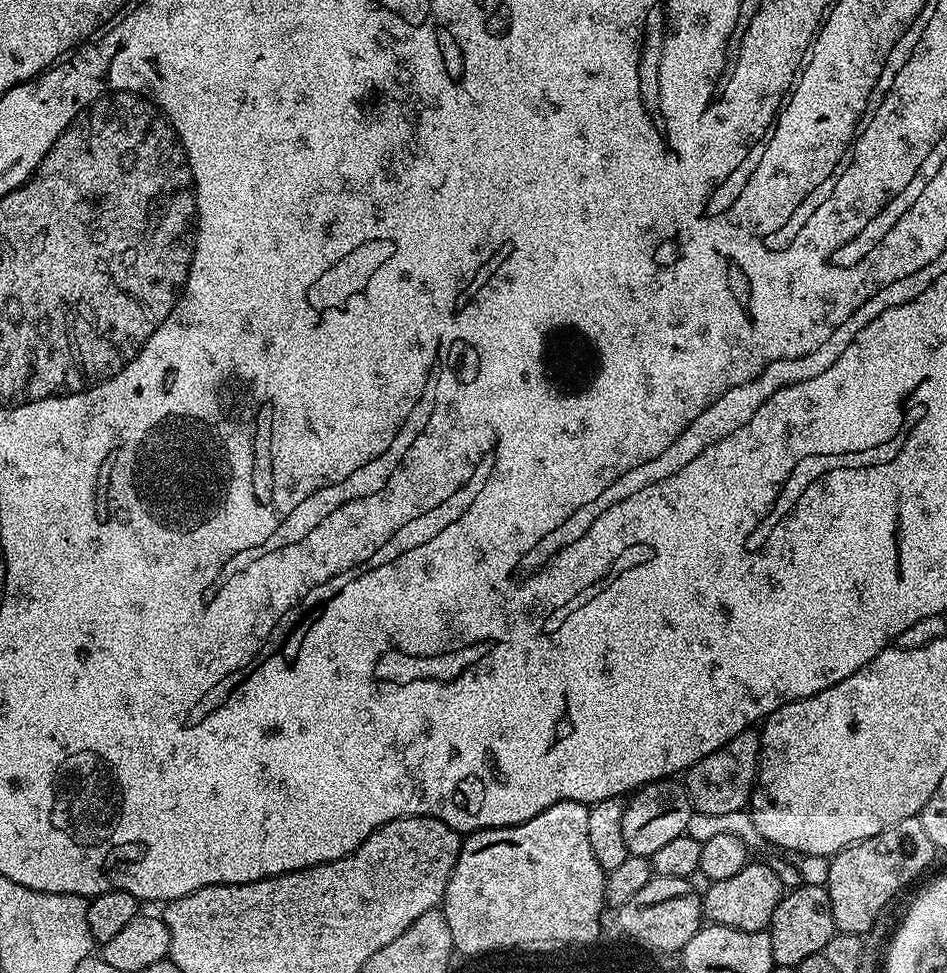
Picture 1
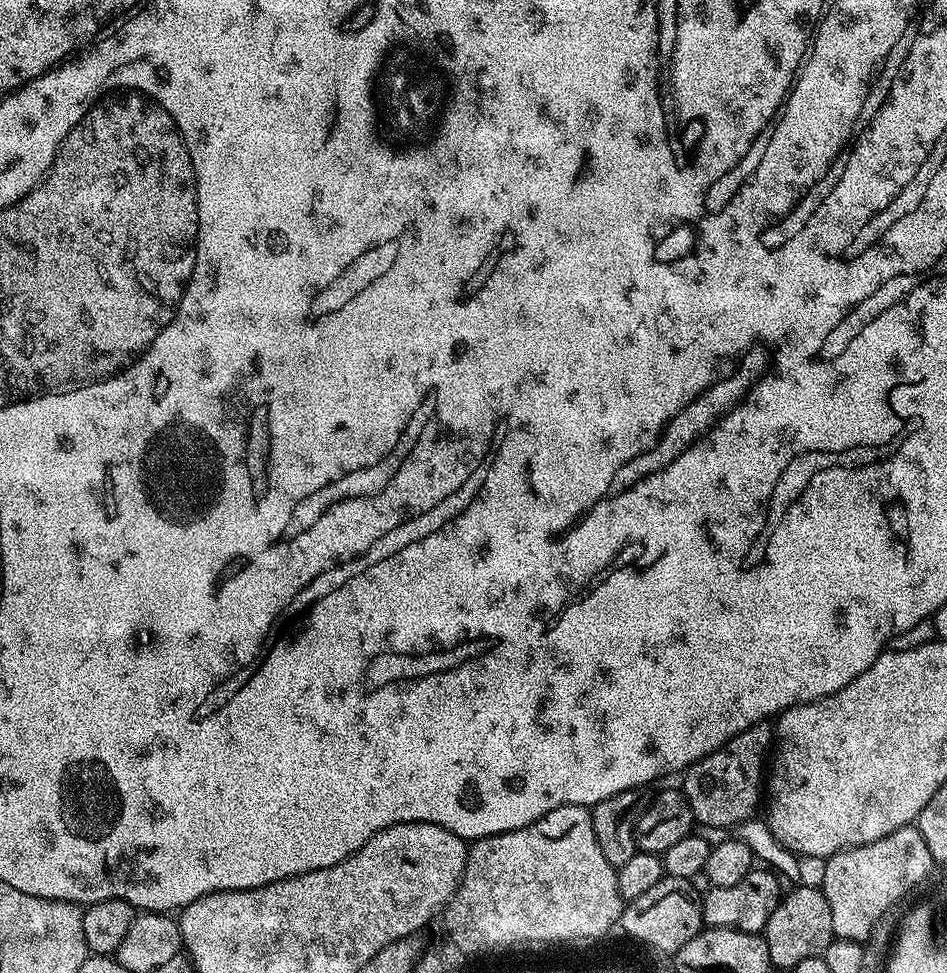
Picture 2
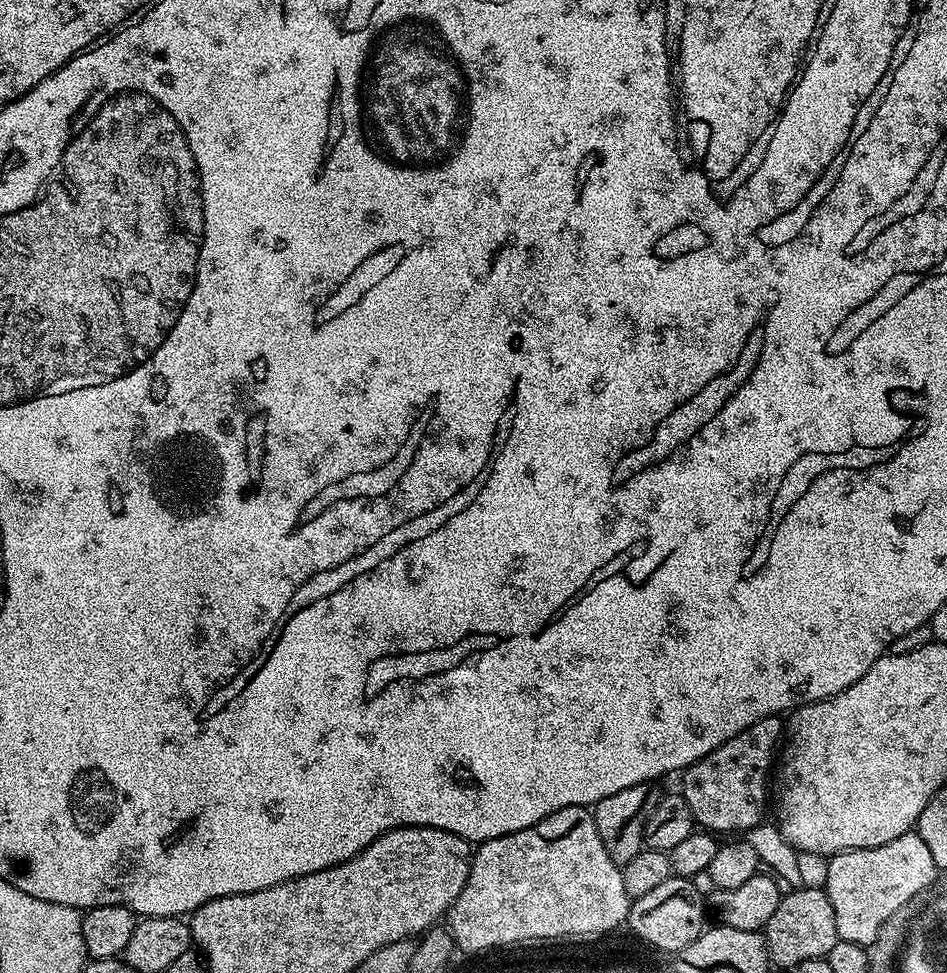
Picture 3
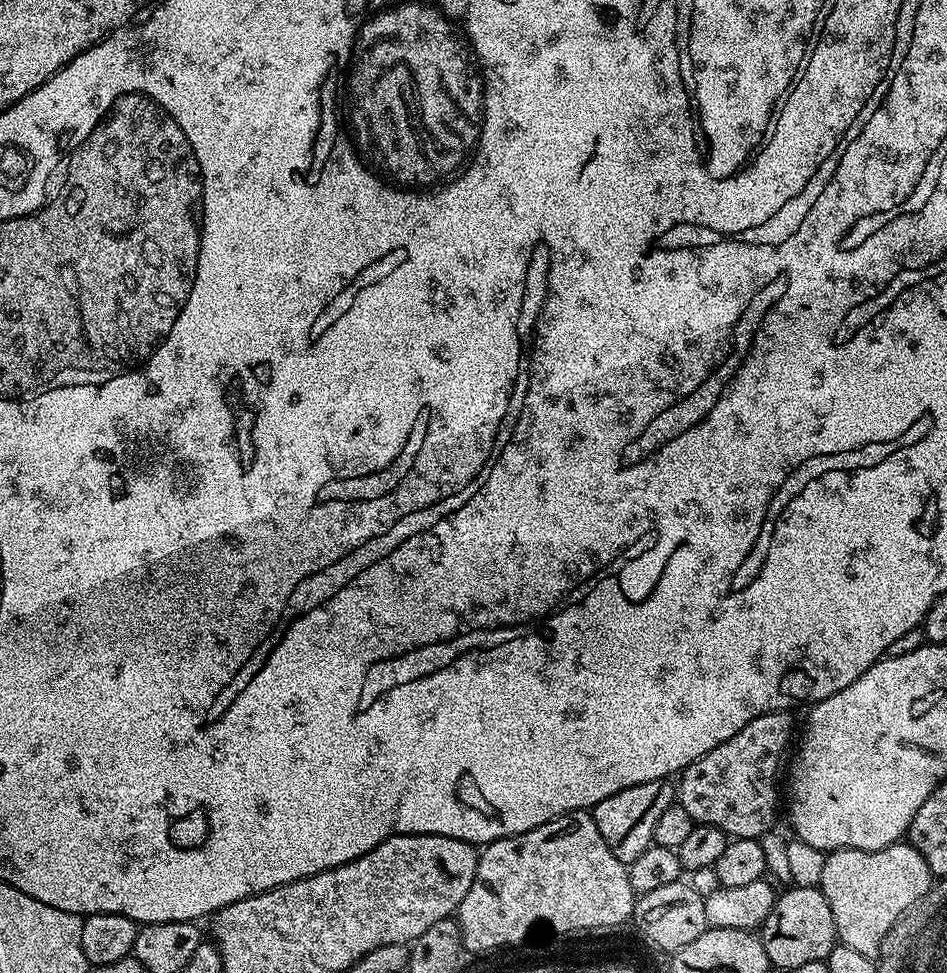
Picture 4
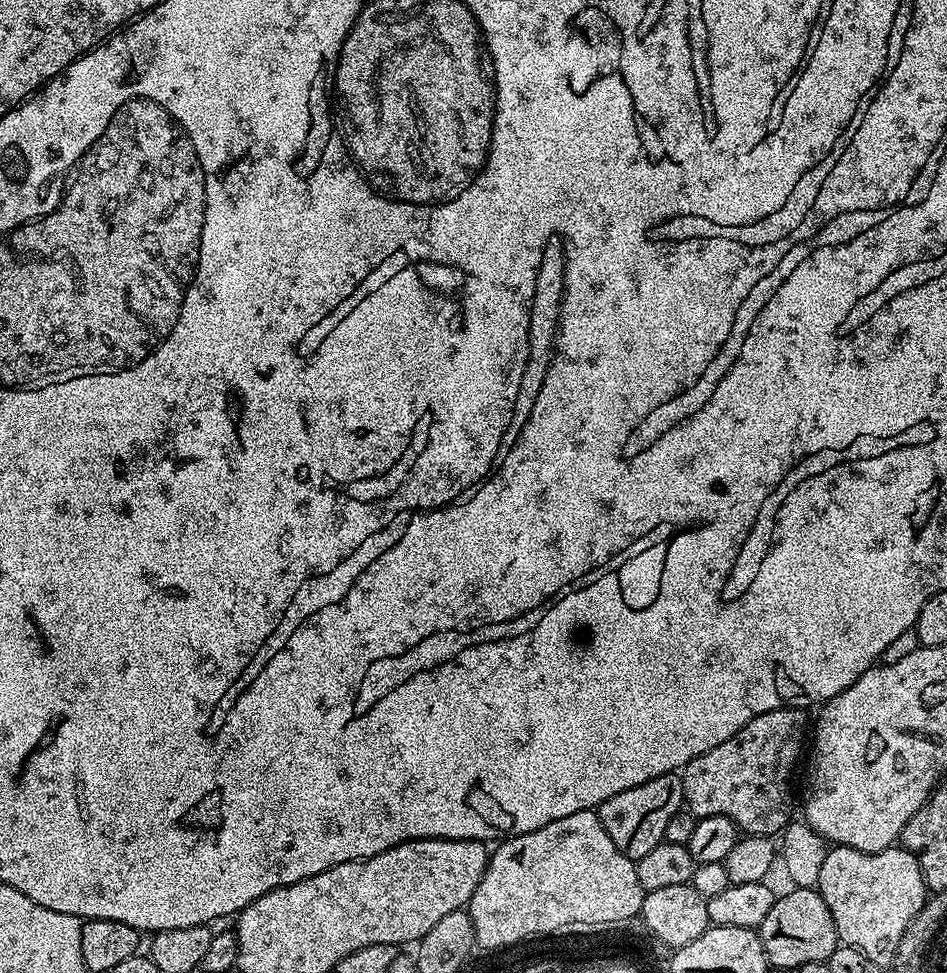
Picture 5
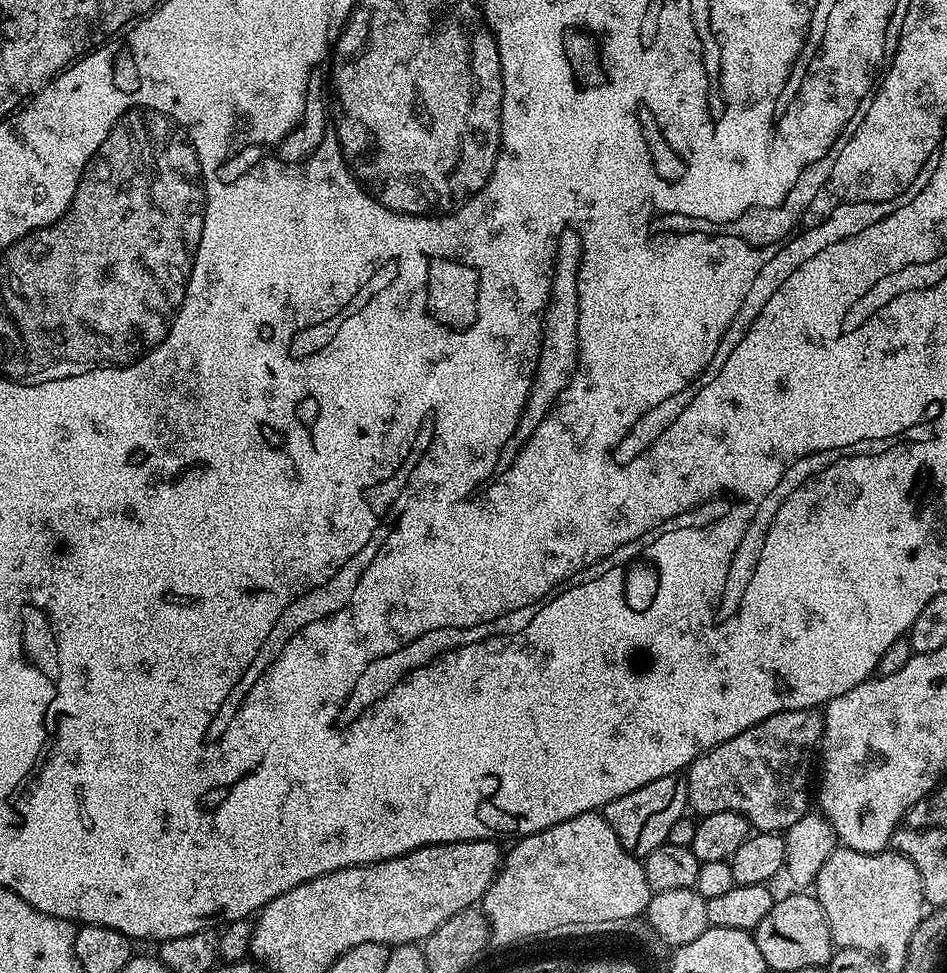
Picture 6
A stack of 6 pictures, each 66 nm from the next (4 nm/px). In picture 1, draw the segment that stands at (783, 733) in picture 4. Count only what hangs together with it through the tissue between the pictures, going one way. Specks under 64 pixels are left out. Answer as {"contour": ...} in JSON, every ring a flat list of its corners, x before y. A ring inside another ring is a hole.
{"contour":[[755,727,730,738,730,742,714,750,714,754,706,754,706,758,702,758,686,773,686,787,693,809,702,814,734,814,745,811,756,786,759,763,760,734]]}

